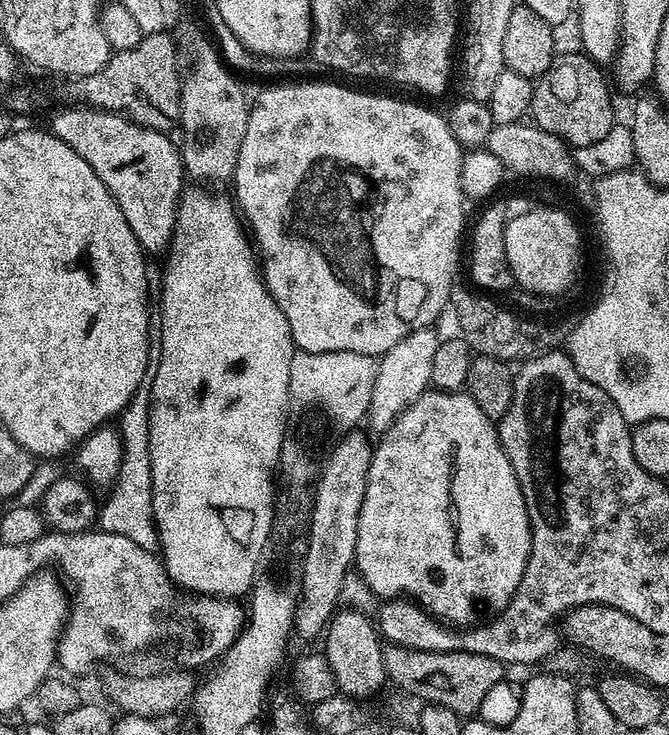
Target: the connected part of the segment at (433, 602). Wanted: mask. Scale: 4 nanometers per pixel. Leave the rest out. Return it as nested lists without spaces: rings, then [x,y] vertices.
[[[427,390],[427,391],[426,391],[426,392],[424,392],[424,393],[422,393],[422,395],[421,395],[421,396],[420,396],[420,397],[419,397],[419,398],[418,398],[418,399],[417,399],[417,400],[416,400],[416,401],[415,401],[415,402],[414,402],[414,403],[413,403],[413,404],[412,404],[412,405],[410,405],[410,406],[409,406],[409,407],[408,407],[408,408],[407,408],[407,409],[405,409],[405,411],[404,411],[404,412],[403,412],[403,413],[401,413],[401,415],[400,415],[400,416],[399,416],[399,417],[397,417],[397,419],[396,419],[396,420],[395,420],[395,421],[393,421],[393,423],[392,423],[392,424],[391,424],[391,425],[390,425],[390,426],[389,426],[389,428],[388,428],[388,429],[386,429],[386,431],[384,431],[384,433],[382,433],[382,435],[381,435],[381,436],[380,436],[380,437],[379,437],[379,439],[377,439],[377,440],[376,440],[376,441],[375,441],[375,444],[374,444],[374,447],[373,447],[373,450],[372,450],[372,461],[371,461],[371,462],[370,462],[370,470],[369,470],[369,471],[368,471],[368,481],[367,481],[367,482],[366,482],[366,494],[365,494],[365,495],[364,495],[364,497],[363,497],[363,498],[362,498],[362,510],[361,510],[361,511],[360,511],[360,513],[359,513],[359,514],[358,514],[358,542],[357,542],[357,543],[356,543],[356,558],[355,558],[355,561],[354,561],[354,568],[355,568],[355,571],[357,571],[357,570],[358,570],[358,571],[360,571],[360,576],[361,576],[361,578],[362,578],[362,579],[364,579],[364,584],[365,584],[365,586],[366,586],[366,587],[368,587],[368,588],[369,588],[369,590],[370,590],[370,591],[372,591],[372,592],[373,592],[373,594],[374,594],[374,595],[376,595],[376,596],[380,596],[380,597],[379,597],[379,598],[407,598],[407,599],[409,599],[409,600],[411,600],[411,601],[413,601],[413,602],[415,602],[415,603],[417,603],[417,604],[419,604],[419,605],[420,605],[420,607],[421,607],[421,608],[423,608],[423,609],[424,609],[424,611],[425,611],[425,612],[427,612],[427,613],[428,613],[428,615],[430,615],[430,616],[432,616],[432,617],[435,617],[435,618],[436,618],[436,619],[437,619],[437,620],[439,620],[439,621],[441,621],[441,622],[443,622],[443,623],[444,623],[444,624],[445,624],[445,625],[448,625],[448,626],[472,626],[472,625],[475,625],[475,624],[476,624],[476,623],[477,623],[477,621],[479,621],[479,620],[476,620],[476,619],[478,619],[478,618],[479,618],[479,616],[480,616],[480,612],[484,612],[484,611],[488,611],[488,612],[492,612],[492,613],[488,613],[488,614],[499,614],[499,613],[501,613],[501,612],[503,612],[503,611],[504,611],[504,608],[505,608],[505,607],[506,607],[506,605],[507,605],[507,604],[509,604],[509,603],[510,603],[510,602],[511,602],[511,601],[512,601],[512,598],[513,598],[513,596],[515,596],[515,594],[516,594],[516,591],[517,591],[517,590],[518,590],[518,586],[519,586],[519,585],[520,585],[520,583],[521,583],[521,582],[522,582],[522,574],[523,574],[523,573],[524,573],[524,571],[525,571],[525,570],[526,570],[526,562],[527,562],[527,561],[528,561],[528,559],[529,559],[529,558],[530,558],[530,550],[531,550],[531,549],[532,549],[532,527],[531,527],[531,526],[530,526],[530,518],[529,518],[529,517],[528,517],[528,511],[527,511],[527,510],[526,510],[526,498],[525,498],[525,497],[524,497],[524,495],[523,495],[523,494],[522,494],[522,486],[518,486],[518,478],[517,478],[517,477],[516,477],[516,475],[515,475],[515,474],[514,474],[514,466],[510,466],[510,458],[506,458],[506,454],[505,454],[505,453],[504,453],[504,451],[503,451],[503,450],[502,450],[502,446],[501,446],[501,445],[500,445],[500,434],[499,434],[499,431],[498,431],[498,428],[497,428],[497,425],[496,425],[496,424],[495,424],[495,423],[494,423],[494,421],[493,421],[493,420],[491,420],[491,419],[490,419],[490,418],[489,418],[489,416],[487,416],[487,415],[486,415],[486,414],[482,414],[482,410],[478,410],[478,402],[474,402],[474,398],[473,398],[473,397],[472,397],[472,396],[470,396],[470,395],[468,395],[468,393],[467,393],[467,391],[464,391],[464,390],[461,390],[461,391],[458,391],[458,392],[441,392],[441,391],[439,391],[439,390]]]

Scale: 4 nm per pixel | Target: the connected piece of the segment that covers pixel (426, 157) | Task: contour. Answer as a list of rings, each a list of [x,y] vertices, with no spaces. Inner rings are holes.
[[[280,84],[277,88],[268,88],[251,105],[246,122],[246,138],[242,138],[242,146],[238,150],[238,162],[236,163],[236,175],[234,185],[236,184],[235,203],[238,205],[238,211],[242,217],[243,223],[250,229],[251,239],[254,241],[254,251],[258,257],[258,267],[260,275],[264,277],[264,284],[268,288],[269,294],[274,298],[278,310],[286,314],[286,322],[290,322],[290,334],[292,335],[293,345],[299,351],[313,352],[314,354],[326,354],[327,352],[353,352],[363,356],[381,357],[387,354],[402,338],[406,338],[408,333],[418,329],[427,328],[435,325],[436,319],[443,314],[444,308],[449,307],[454,285],[457,283],[456,271],[462,268],[462,256],[460,260],[460,239],[465,239],[466,224],[464,228],[464,204],[466,197],[460,179],[462,178],[462,162],[464,161],[465,149],[460,147],[459,142],[454,138],[450,130],[447,119],[440,116],[432,108],[423,108],[420,104],[411,104],[408,100],[395,100],[392,96],[371,96],[368,92],[355,92],[352,88],[343,88],[340,84]]]

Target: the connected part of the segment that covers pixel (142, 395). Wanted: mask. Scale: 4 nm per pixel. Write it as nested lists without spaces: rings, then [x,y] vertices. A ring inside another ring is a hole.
[[[152,372],[142,374],[142,382],[138,382],[138,390],[134,398],[118,417],[118,431],[120,440],[124,444],[124,453],[120,459],[120,472],[111,485],[112,494],[108,501],[105,504],[103,501],[98,508],[99,531],[122,534],[122,538],[130,538],[130,542],[142,546],[142,550],[147,552],[156,552],[160,547],[152,505],[152,471],[150,470],[150,442],[148,441],[148,415],[154,378]]]

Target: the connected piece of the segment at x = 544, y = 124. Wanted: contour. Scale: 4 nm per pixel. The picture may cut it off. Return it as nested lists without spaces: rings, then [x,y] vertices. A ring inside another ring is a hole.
[[[576,52],[570,53],[569,56],[561,55],[552,67],[535,81],[530,109],[531,123],[554,134],[573,149],[598,142],[605,134],[610,134],[612,125],[618,120],[615,110],[612,109],[608,84],[600,73],[603,72],[601,65],[589,56]]]

